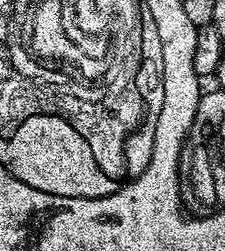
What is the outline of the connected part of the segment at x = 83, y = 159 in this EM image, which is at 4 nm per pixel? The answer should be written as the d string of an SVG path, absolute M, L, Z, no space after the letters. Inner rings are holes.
M57 114L31 115L40 120L40 180L34 189L62 197L96 198L109 196L118 184L101 168L97 154L68 120Z

